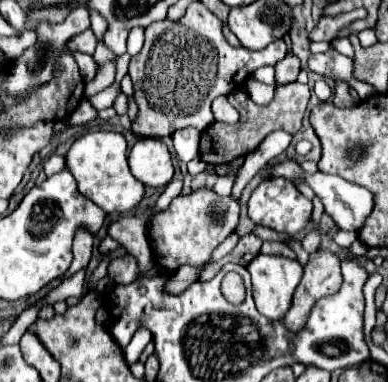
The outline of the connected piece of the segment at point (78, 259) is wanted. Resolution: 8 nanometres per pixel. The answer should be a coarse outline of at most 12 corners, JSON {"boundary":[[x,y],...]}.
{"boundary":[[79,228],[73,240],[73,264],[63,274],[69,278],[91,260],[93,236]]}

